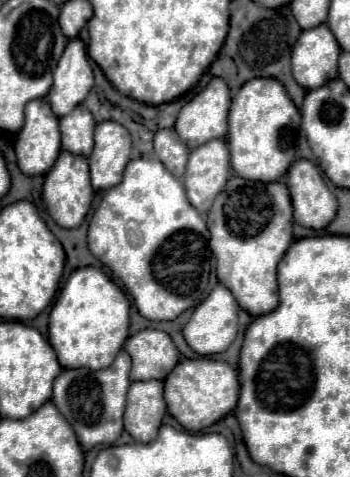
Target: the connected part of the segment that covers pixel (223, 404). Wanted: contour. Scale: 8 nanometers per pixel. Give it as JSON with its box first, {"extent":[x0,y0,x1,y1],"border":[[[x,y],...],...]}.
{"extent":[165,357,239,431],"border":[[[207,357],[179,361],[179,365],[167,375],[165,381],[165,401],[169,413],[187,431],[201,431],[205,427],[211,427],[225,415],[229,415],[237,405],[237,395],[239,395],[237,369],[225,361],[215,361]]]}

